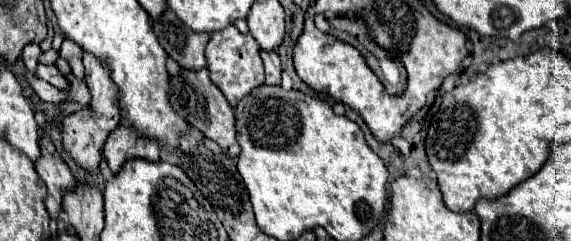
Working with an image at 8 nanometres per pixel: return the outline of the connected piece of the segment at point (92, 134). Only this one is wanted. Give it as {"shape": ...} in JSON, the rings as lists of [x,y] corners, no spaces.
{"shape":[[[84,53],[84,67],[86,67],[84,81],[88,83],[90,89],[90,105],[82,111],[66,115],[60,123],[60,133],[62,133],[62,147],[74,159],[74,163],[82,167],[86,173],[98,175],[102,161],[102,145],[108,133],[120,125],[120,111],[116,107],[116,85],[112,83],[108,71],[100,67],[100,61],[96,61],[94,55]]]}

